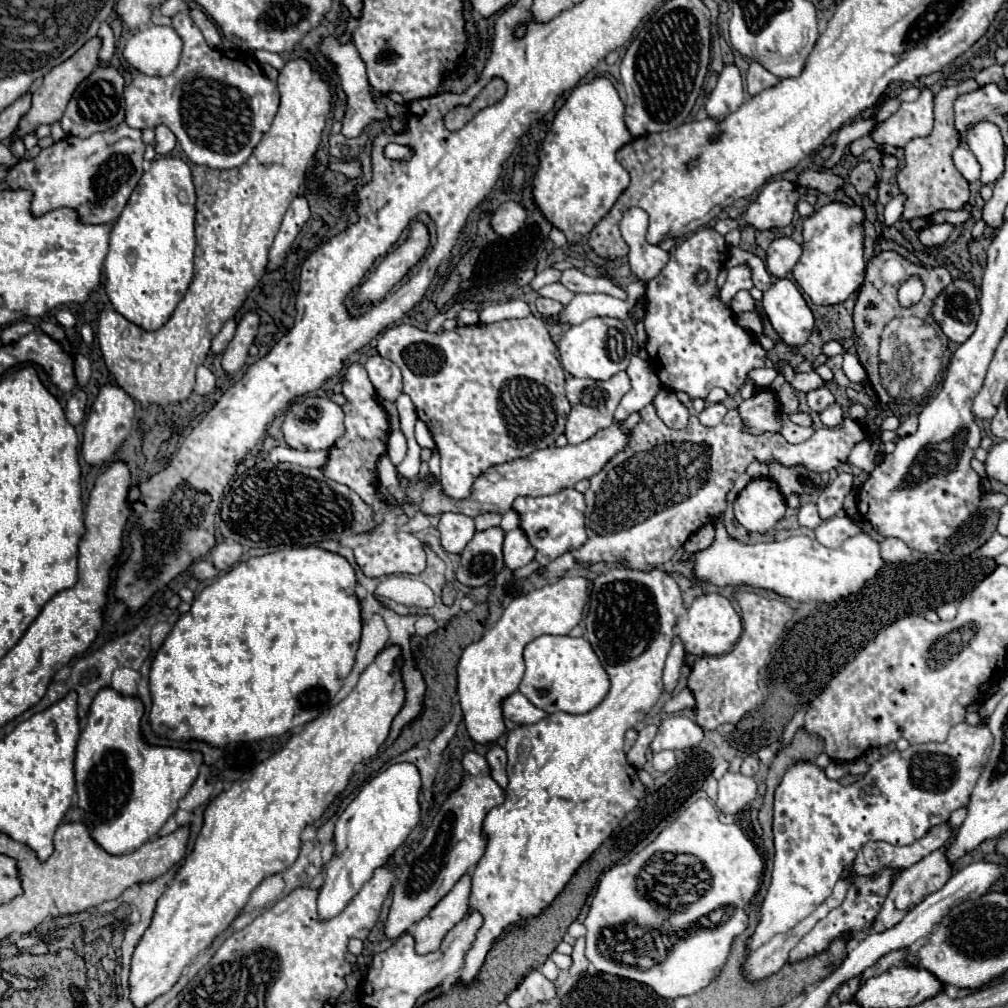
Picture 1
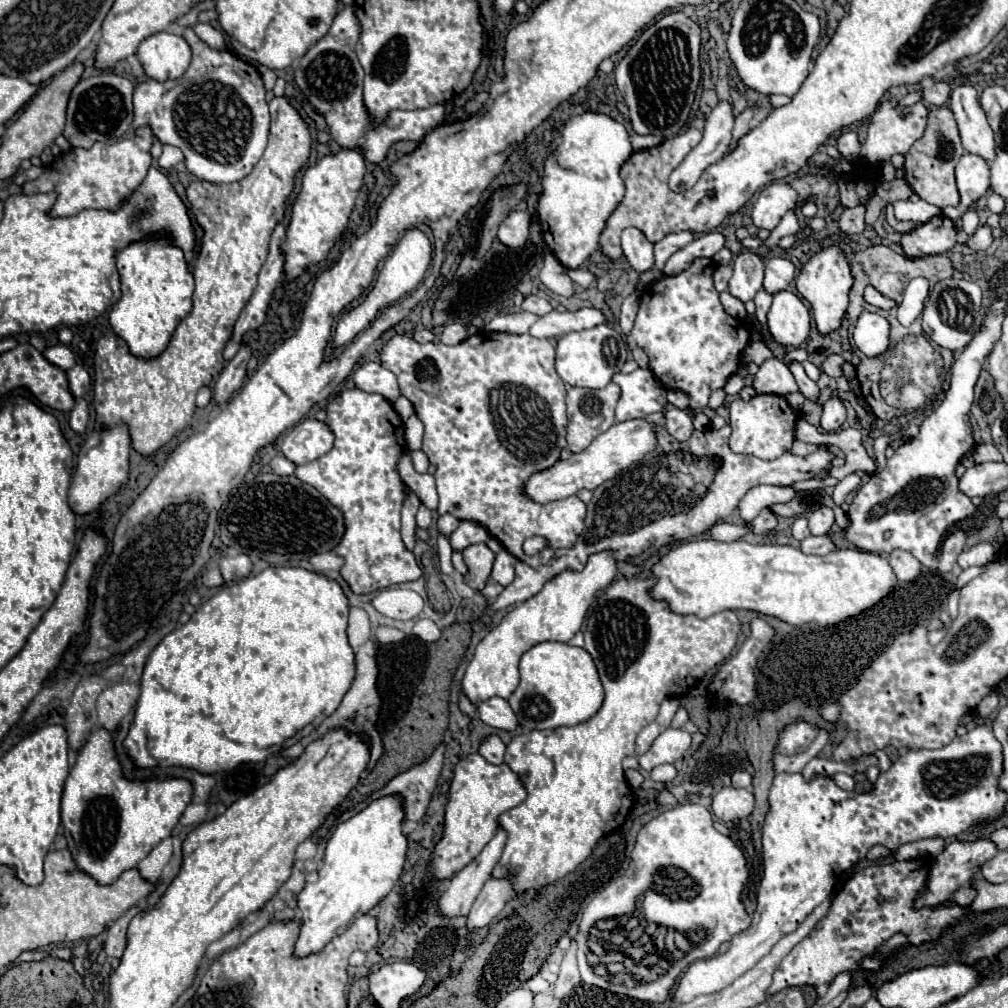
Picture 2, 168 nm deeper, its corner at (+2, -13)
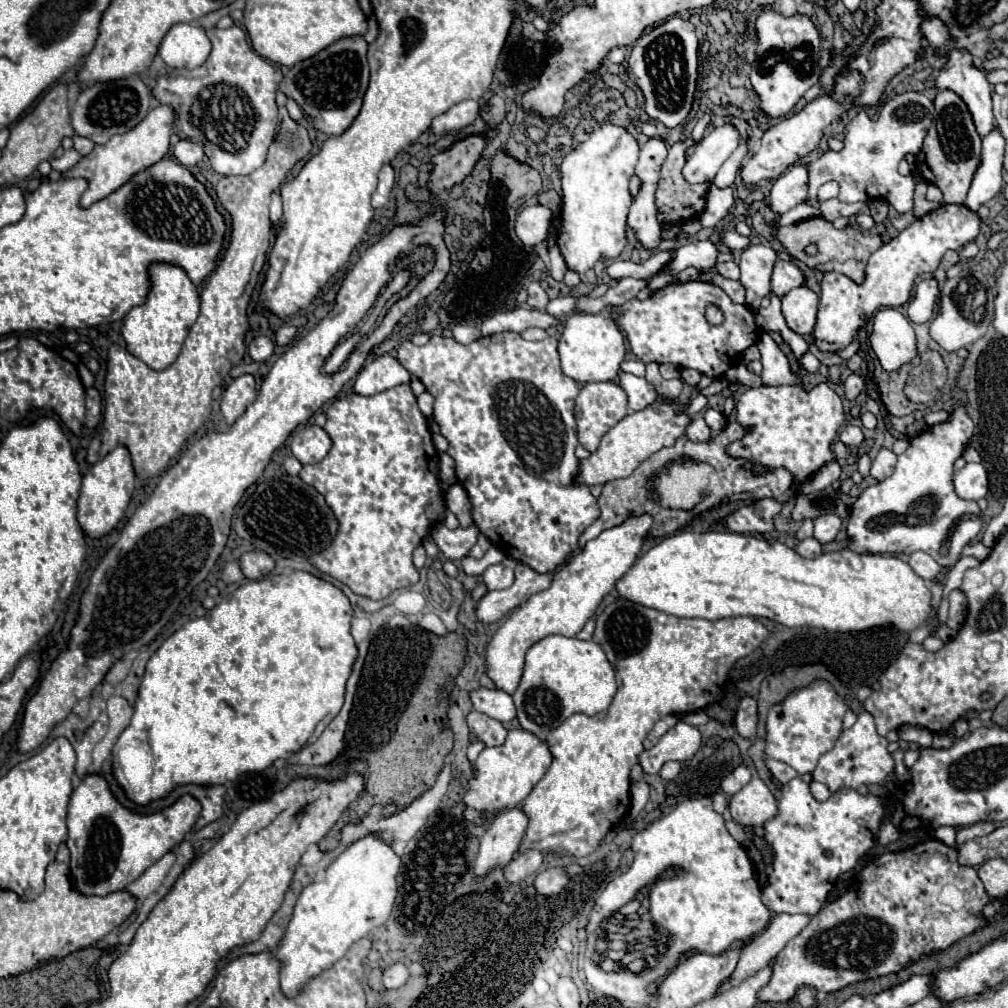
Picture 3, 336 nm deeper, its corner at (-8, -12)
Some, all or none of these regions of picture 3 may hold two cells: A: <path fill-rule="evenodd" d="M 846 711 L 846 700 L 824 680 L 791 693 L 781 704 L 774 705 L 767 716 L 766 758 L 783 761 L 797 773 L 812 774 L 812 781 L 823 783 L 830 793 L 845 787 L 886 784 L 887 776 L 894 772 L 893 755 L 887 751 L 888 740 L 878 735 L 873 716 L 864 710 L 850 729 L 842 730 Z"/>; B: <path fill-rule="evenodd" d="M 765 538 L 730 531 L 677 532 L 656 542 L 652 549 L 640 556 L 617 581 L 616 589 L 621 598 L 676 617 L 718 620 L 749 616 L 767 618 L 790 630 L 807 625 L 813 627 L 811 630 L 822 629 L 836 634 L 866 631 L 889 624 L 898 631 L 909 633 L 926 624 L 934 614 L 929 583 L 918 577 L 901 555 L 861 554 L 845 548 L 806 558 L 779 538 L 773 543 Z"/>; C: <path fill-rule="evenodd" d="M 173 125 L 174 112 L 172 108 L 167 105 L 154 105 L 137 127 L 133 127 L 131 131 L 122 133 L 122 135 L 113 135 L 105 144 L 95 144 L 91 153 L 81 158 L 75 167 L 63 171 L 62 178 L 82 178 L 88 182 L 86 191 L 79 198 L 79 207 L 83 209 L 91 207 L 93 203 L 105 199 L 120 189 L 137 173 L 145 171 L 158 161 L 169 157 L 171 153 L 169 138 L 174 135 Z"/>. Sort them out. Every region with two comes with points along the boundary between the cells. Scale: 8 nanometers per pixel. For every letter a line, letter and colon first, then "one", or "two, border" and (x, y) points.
A: two, border (842, 730), (831, 748), (815, 763), (812, 773)
B: one
C: one

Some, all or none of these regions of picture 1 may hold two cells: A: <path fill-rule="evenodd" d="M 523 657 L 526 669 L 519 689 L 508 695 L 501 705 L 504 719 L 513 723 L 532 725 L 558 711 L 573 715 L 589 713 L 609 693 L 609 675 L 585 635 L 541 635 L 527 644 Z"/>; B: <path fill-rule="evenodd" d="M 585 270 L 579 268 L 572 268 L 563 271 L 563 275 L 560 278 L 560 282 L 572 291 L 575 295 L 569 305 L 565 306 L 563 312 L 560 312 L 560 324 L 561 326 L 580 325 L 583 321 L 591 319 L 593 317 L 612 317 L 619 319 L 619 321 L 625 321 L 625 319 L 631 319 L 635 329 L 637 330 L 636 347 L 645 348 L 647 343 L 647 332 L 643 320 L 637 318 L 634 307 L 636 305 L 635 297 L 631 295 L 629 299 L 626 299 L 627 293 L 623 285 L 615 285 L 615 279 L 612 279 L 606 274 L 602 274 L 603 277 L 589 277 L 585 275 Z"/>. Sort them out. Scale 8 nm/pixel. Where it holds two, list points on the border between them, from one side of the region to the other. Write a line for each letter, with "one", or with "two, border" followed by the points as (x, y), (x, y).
A: two, border (518, 690), (533, 703), (547, 714)
B: two, border (575, 294), (581, 292), (603, 292), (625, 299)

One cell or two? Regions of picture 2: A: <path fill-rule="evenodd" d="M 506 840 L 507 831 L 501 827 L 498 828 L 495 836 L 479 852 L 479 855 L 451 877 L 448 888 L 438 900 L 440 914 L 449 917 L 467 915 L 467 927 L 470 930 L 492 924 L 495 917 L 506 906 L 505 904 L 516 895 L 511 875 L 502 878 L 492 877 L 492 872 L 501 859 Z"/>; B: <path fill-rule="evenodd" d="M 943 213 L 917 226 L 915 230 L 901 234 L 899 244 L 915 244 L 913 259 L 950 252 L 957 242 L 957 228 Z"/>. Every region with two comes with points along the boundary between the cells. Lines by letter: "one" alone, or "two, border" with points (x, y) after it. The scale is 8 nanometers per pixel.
A: two, border (492, 877), (482, 885), (467, 915)
B: one

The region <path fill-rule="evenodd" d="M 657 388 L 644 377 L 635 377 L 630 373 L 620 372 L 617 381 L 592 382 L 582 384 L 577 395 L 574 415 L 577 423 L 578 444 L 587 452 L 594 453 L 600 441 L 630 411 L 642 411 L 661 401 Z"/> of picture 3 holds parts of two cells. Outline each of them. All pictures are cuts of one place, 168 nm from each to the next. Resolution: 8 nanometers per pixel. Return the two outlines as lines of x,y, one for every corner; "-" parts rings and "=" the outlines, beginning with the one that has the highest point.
620,372
617,382
627,394
631,411
642,411
662,399
657,388
644,377
635,377
633,374
=
617,381
592,382
582,384
581,392
577,395
574,415
577,423
578,444
587,452
594,453
600,441
623,417
630,413
627,394

